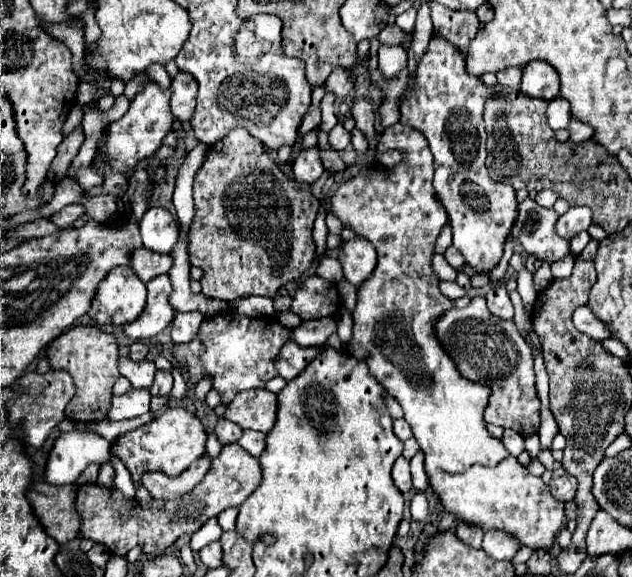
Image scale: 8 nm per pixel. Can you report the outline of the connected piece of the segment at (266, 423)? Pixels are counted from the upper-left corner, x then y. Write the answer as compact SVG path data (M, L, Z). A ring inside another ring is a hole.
M254 388L240 392L230 404L224 418L236 422L244 430L268 432L276 424L278 396L266 388Z

